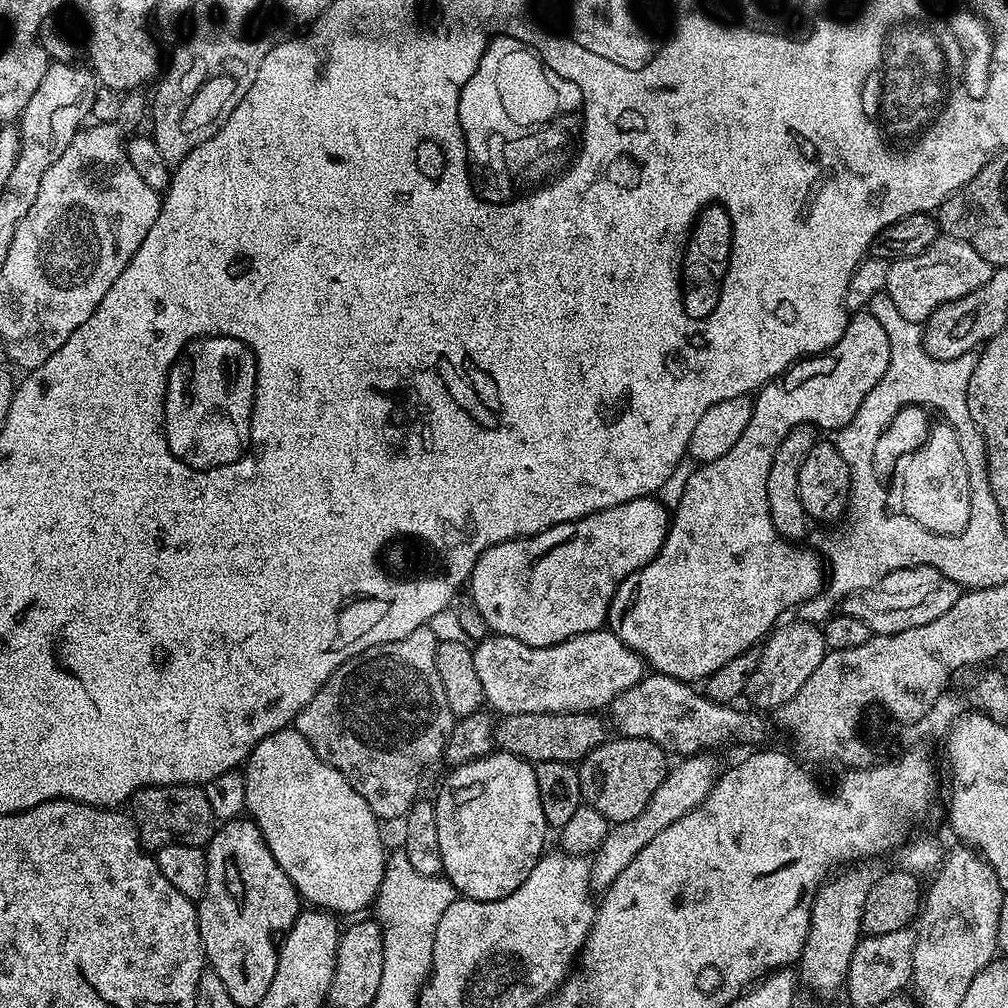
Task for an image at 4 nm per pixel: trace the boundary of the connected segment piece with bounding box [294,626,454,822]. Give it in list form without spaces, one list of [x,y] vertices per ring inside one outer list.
[[[425,626],[401,640],[372,645],[338,666],[294,721],[296,731],[314,746],[318,758],[342,773],[346,782],[366,798],[366,806],[370,806],[381,822],[399,821],[408,815],[412,803],[418,799],[416,791],[428,763],[444,756],[448,735],[454,727],[454,717],[442,691],[442,678],[438,678],[438,665],[434,663],[437,643],[430,628]]]

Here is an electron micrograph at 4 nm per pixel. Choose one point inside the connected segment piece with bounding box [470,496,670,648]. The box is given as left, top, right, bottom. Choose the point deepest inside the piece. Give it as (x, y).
(543, 589)

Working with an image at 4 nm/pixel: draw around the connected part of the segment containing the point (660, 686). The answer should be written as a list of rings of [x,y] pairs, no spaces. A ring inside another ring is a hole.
[[[659,674],[645,675],[639,683],[629,690],[623,691],[621,695],[612,700],[608,708],[608,714],[615,731],[626,737],[646,738],[654,742],[665,754],[671,754],[676,758],[695,756],[716,750],[719,744],[756,744],[752,746],[764,746],[768,740],[768,724],[763,720],[761,713],[756,710],[743,712],[740,706],[730,704],[719,704],[714,702],[703,691],[695,692],[691,683],[661,676]]]

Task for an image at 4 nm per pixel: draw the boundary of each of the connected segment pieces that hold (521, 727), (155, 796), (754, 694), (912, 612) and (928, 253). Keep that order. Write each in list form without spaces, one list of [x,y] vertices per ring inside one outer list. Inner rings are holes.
[[[595,711],[590,712],[539,712],[538,714],[507,714],[501,715],[494,724],[494,744],[501,752],[509,752],[518,758],[531,762],[533,765],[542,762],[566,762],[567,764],[576,764],[583,760],[590,750],[594,750],[599,744],[603,744],[609,739],[610,728],[606,723],[604,725],[603,715]]]
[[[167,784],[157,788],[139,788],[130,801],[130,815],[136,822],[141,844],[148,850],[171,844],[207,849],[218,827],[214,810],[210,810],[210,802],[206,802],[203,787],[194,784]]]
[[[781,623],[763,641],[760,661],[754,674],[750,674],[746,693],[746,700],[752,703],[749,705],[753,709],[775,710],[786,702],[790,702],[790,698],[794,698],[794,694],[798,694],[798,690],[802,690],[802,686],[806,686],[806,678],[810,678],[810,674],[814,674],[814,670],[818,670],[818,666],[826,654],[823,631],[815,624],[795,623]]]
[[[921,564],[918,567],[902,567],[883,576],[874,587],[847,596],[840,605],[845,616],[859,618],[873,635],[889,636],[903,630],[924,626],[946,614],[962,594],[959,584],[946,578],[936,567]]]
[[[938,238],[922,254],[904,256],[888,264],[886,291],[890,302],[910,322],[923,325],[925,320],[946,302],[954,302],[985,284],[991,277],[994,266],[961,240]]]

